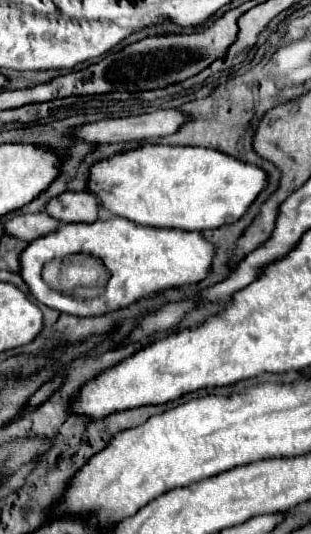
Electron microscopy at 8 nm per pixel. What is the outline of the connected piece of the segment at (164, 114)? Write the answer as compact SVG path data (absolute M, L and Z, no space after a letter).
M161 109L147 115L105 119L77 127L75 137L91 143L119 143L119 141L143 141L149 137L165 137L175 133L183 123L191 121L179 109Z

